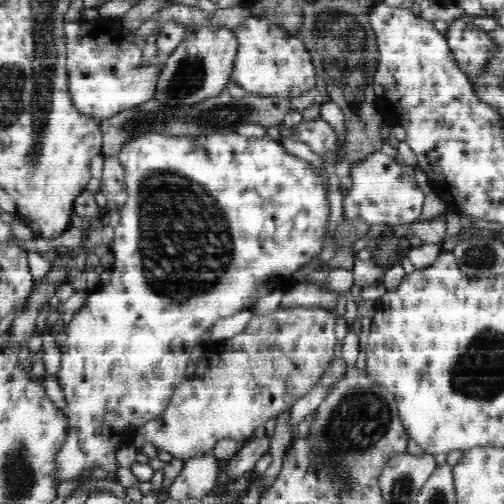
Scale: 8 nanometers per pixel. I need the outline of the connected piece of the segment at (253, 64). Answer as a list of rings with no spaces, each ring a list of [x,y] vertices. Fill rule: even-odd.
[[[250,14],[238,28],[240,44],[233,60],[228,86],[237,83],[256,96],[296,98],[316,87],[316,71],[311,53],[301,40],[264,16]]]

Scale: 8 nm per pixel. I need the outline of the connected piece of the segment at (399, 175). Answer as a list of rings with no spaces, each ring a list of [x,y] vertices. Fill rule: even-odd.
[[[373,152],[350,167],[352,187],[343,198],[343,218],[361,220],[370,225],[398,226],[421,220],[425,194],[414,178],[415,167],[402,165],[394,158]]]

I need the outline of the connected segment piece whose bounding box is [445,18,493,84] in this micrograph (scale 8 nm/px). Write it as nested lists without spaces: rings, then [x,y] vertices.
[[[466,19],[448,21],[450,24],[445,35],[448,47],[460,71],[472,80],[476,72],[482,72],[487,65],[489,50],[493,47],[490,36],[478,26],[467,23]]]

